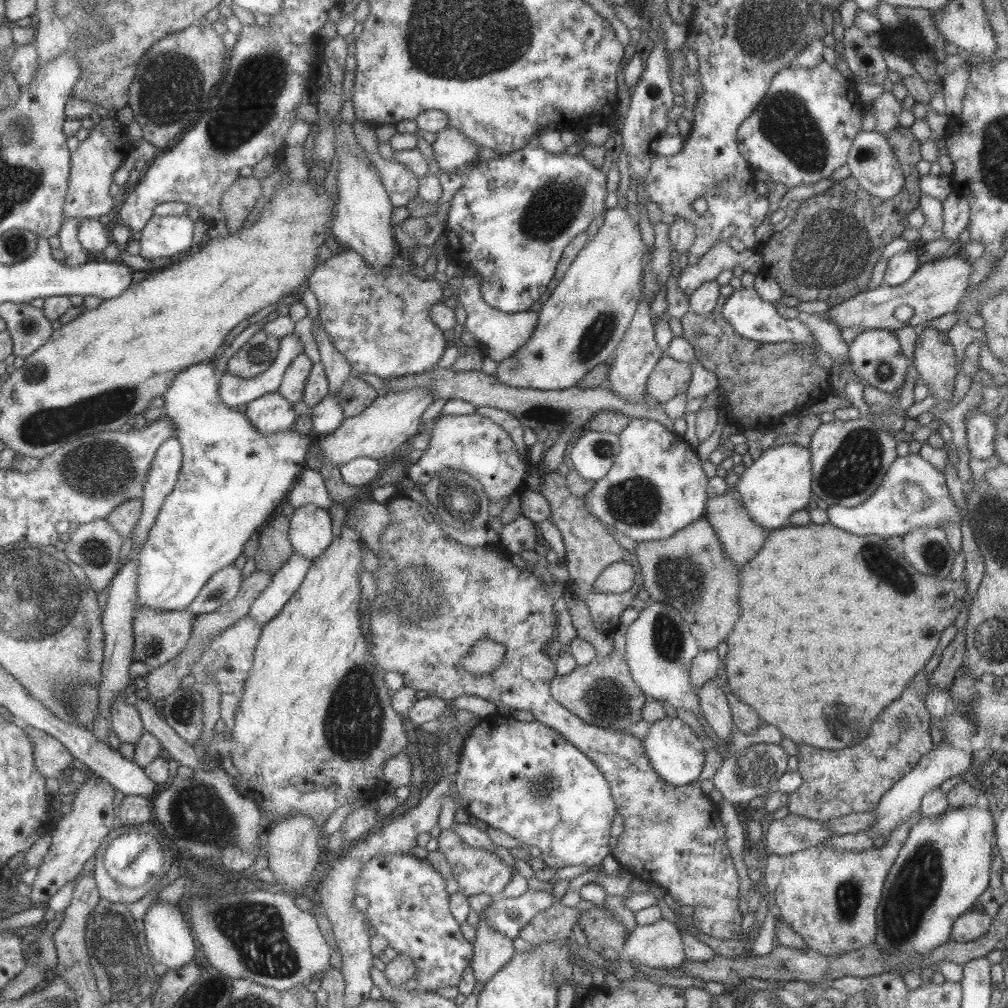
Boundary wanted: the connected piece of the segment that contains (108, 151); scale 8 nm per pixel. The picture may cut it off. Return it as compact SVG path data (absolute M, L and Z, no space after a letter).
M111 114L101 118L98 124L90 128L90 134L79 142L78 147L70 153L70 169L67 192L62 206L62 220L69 218L97 219L114 208L113 198L109 195L109 184L113 172L121 166L127 153L133 149L128 137L127 126L119 123Z

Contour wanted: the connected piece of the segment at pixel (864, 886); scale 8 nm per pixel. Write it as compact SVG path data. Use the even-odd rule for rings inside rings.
M918 810L897 824L880 847L866 851L846 851L819 844L789 855L766 856L761 870L762 889L774 894L781 921L807 944L807 949L837 957L874 943L876 909L885 875L909 828L921 816Z

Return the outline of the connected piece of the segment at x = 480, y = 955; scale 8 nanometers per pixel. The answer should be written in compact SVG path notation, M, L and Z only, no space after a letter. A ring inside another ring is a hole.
M483 917L479 918L479 923L474 929L475 941L469 965L475 982L485 985L485 982L515 955L516 950L512 946L512 939L503 937L499 932L493 932Z

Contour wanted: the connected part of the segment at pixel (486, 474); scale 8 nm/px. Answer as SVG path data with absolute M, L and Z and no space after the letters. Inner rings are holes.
M476 412L464 415L440 415L433 420L431 429L428 430L429 443L424 449L421 457L415 464L411 464L407 468L407 475L411 481L421 486L429 479L439 475L441 469L453 469L455 471L463 471L477 479L483 486L483 491L487 494L489 503L508 503L513 493L520 496L524 490L525 478L527 475L527 466L521 462L521 456L517 454L515 443L495 422L485 418Z

